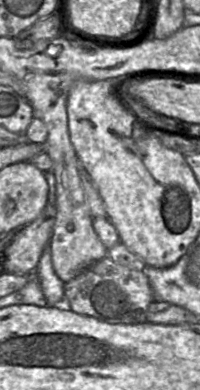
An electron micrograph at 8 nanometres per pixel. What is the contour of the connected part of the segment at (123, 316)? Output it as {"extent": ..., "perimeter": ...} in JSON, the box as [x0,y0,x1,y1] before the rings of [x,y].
{"extent":[64,256,155,324],"perimeter":[[[108,256],[64,284],[65,306],[73,312],[112,324],[146,322],[150,304],[155,301],[147,276],[113,262]]]}

